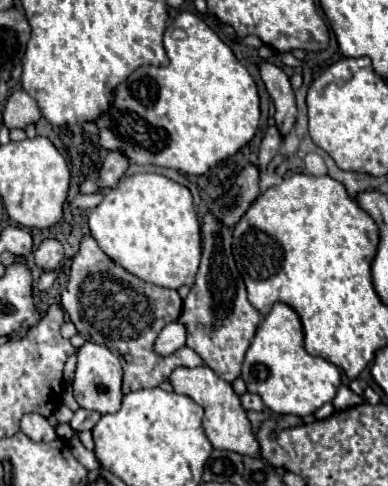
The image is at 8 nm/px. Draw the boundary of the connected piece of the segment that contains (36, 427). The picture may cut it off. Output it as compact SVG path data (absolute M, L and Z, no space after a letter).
M24 414L20 420L20 428L26 436L30 436L34 442L50 442L56 438L54 428L42 414Z

